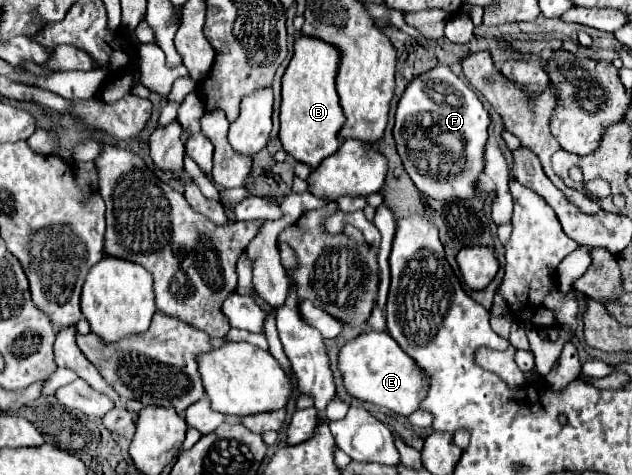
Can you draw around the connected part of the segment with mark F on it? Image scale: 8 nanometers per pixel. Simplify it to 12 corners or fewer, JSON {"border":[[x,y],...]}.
{"border":[[449,66],[413,78],[393,136],[415,186],[471,198],[489,112]]}

